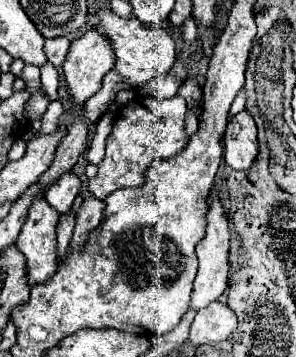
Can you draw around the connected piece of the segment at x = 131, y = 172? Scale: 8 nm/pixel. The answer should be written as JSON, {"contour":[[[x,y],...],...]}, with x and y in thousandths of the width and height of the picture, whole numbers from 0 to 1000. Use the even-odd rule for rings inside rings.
{"contour":[[[456,263],[449,280],[436,280],[429,291],[409,297],[409,314],[389,314],[389,336],[382,336],[382,364],[361,381],[361,426],[355,426],[355,448],[334,465],[334,482],[321,499],[301,504],[294,532],[307,549],[355,560],[375,538],[402,532],[402,527],[443,527],[443,521],[476,521],[490,510],[490,476],[503,476],[503,465],[517,454],[537,448],[564,448],[578,437],[591,437],[598,426],[611,426],[632,403],[632,375],[625,375],[625,319],[632,319],[632,286],[611,280],[611,269],[584,269],[564,280],[530,280],[530,275],[463,275],[470,263]]]}

